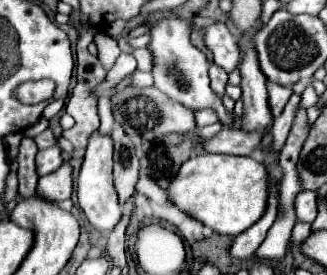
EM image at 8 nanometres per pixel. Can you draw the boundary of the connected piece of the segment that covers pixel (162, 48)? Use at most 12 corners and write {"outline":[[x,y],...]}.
{"outline":[[161,18],[149,30],[155,88],[187,108],[215,108],[207,56],[191,24]]}

